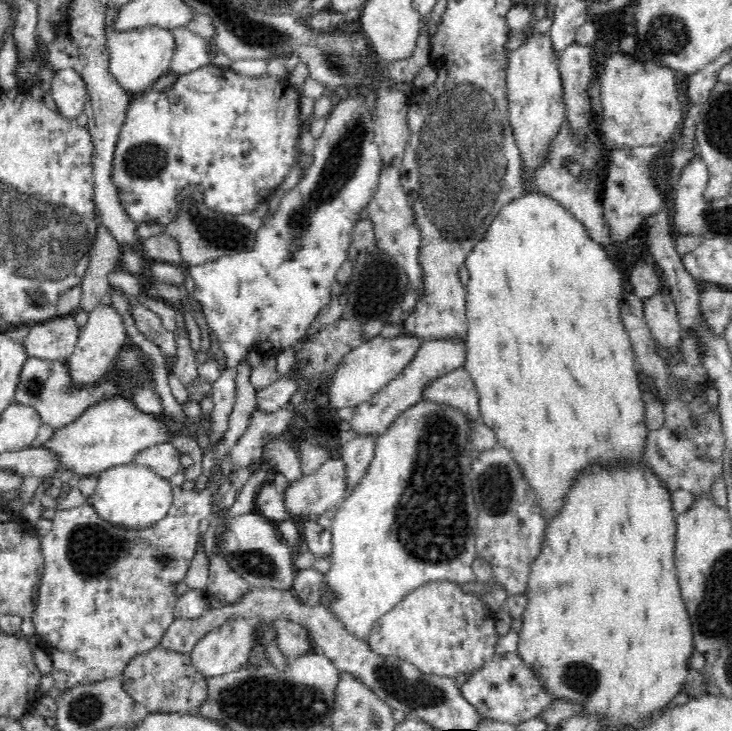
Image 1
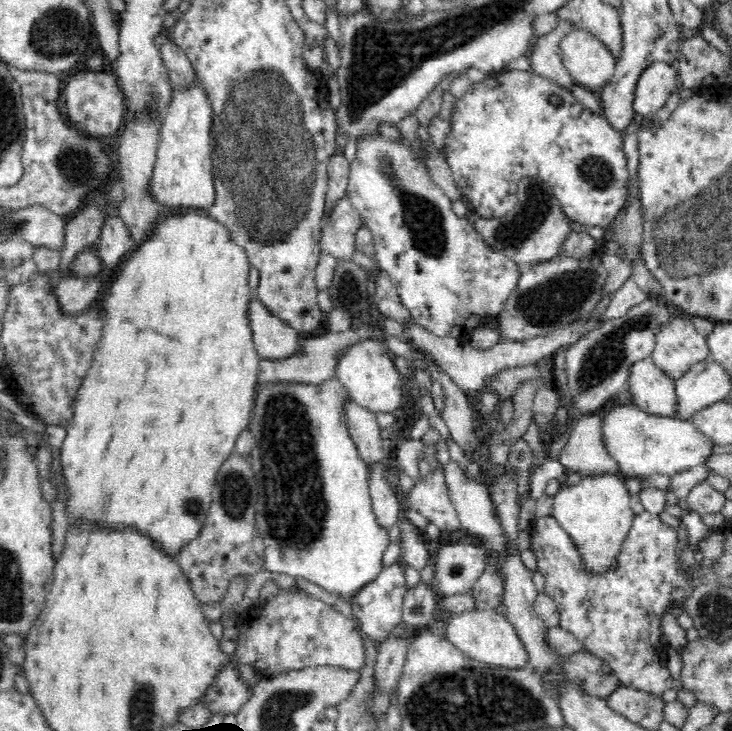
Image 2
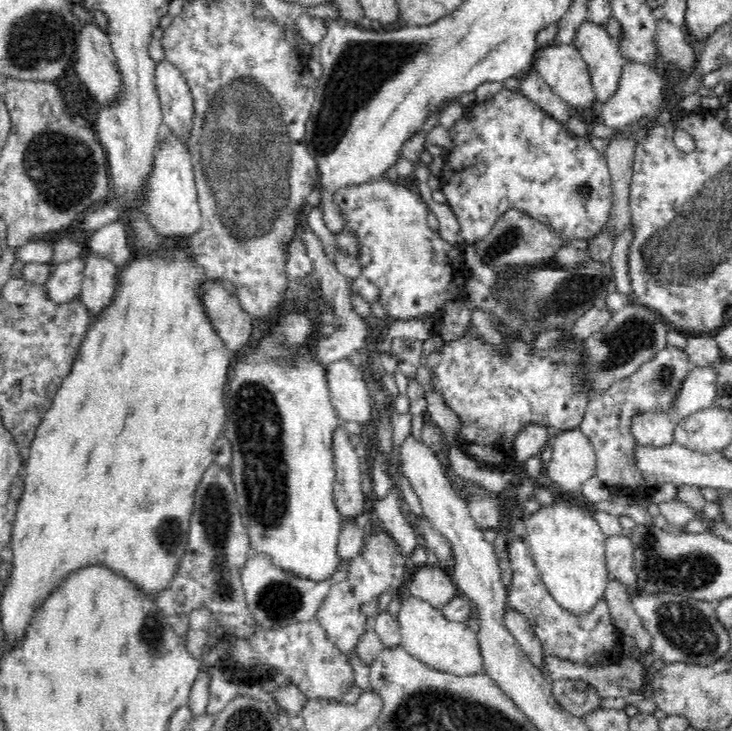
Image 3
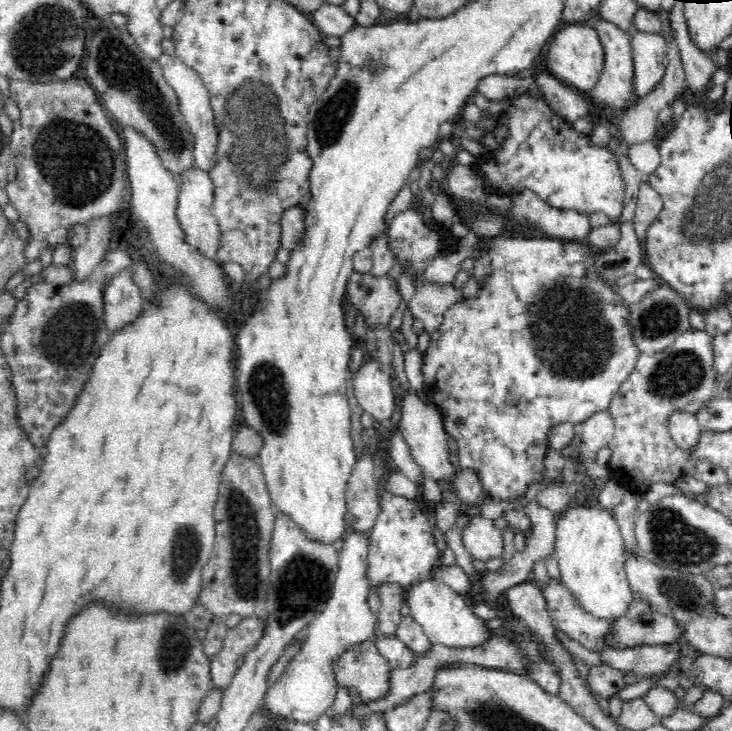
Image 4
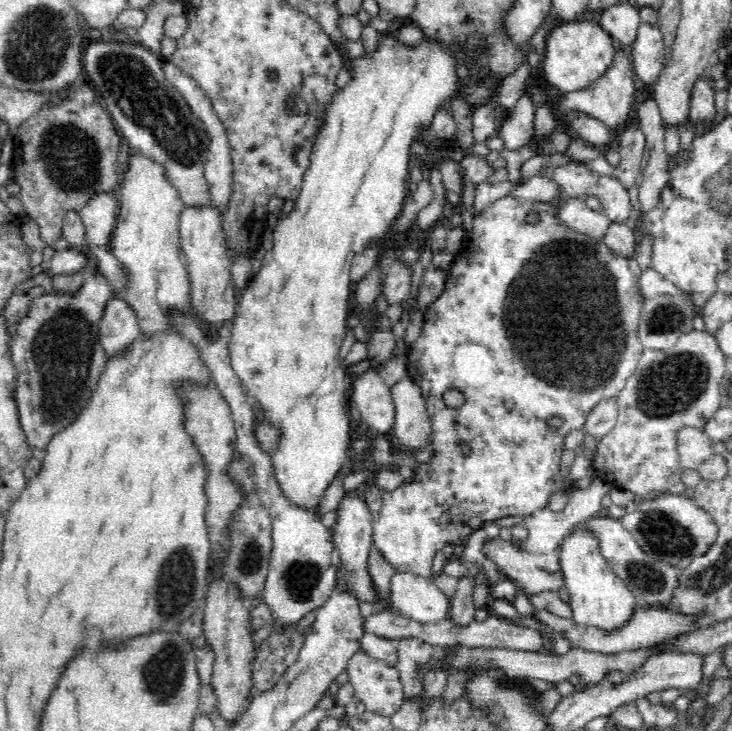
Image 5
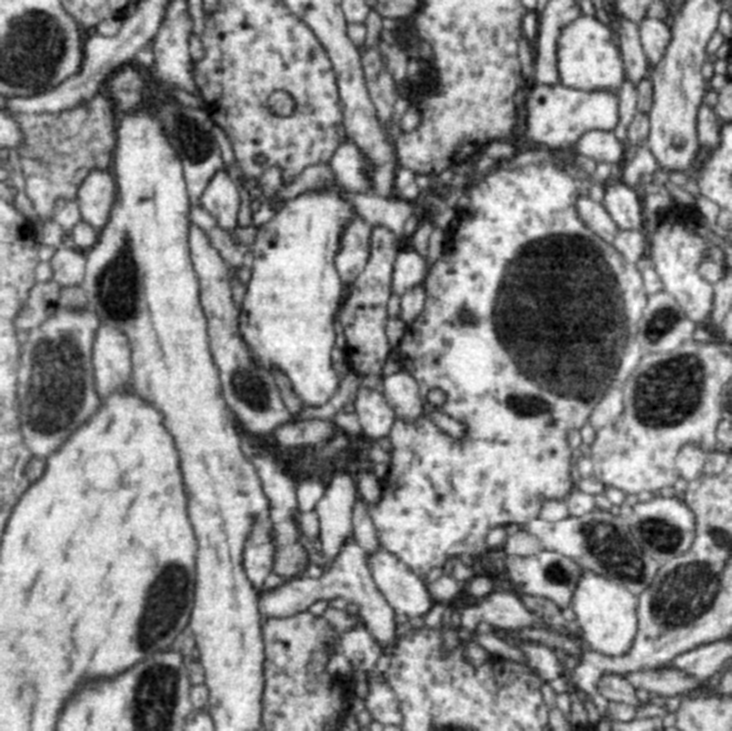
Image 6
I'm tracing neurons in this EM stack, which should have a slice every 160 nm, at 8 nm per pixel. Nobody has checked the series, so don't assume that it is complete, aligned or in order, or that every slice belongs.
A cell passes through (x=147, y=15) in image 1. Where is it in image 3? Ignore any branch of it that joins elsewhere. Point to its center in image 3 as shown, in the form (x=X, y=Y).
(x=605, y=58)

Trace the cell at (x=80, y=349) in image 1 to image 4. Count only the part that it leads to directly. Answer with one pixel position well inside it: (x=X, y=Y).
(x=687, y=433)

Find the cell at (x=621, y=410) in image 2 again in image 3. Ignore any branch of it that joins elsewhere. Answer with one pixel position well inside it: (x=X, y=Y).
(x=676, y=465)

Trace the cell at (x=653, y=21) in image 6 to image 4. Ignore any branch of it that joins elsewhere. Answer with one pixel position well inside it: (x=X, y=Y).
(x=649, y=50)

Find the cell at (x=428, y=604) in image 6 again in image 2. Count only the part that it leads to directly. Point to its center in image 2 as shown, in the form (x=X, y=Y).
(x=487, y=636)

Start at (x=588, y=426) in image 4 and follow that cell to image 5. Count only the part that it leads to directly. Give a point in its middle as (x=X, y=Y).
(x=600, y=422)

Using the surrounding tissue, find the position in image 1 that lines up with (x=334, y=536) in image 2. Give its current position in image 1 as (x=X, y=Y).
(x=397, y=536)

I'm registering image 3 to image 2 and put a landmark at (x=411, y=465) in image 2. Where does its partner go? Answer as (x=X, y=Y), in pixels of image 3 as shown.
(x=389, y=477)

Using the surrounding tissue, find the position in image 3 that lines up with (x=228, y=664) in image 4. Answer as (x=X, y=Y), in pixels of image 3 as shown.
(x=202, y=672)

